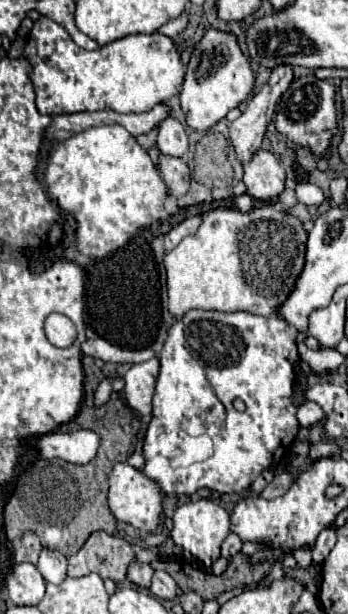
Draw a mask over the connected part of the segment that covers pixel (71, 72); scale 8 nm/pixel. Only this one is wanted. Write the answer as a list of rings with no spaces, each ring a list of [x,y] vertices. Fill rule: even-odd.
[[[40,18],[26,42],[24,58],[32,64],[32,82],[40,114],[74,114],[94,110],[142,114],[176,96],[184,82],[178,46],[164,34],[130,34],[98,50],[84,50],[50,18]]]

